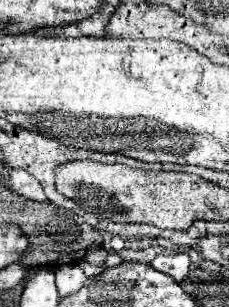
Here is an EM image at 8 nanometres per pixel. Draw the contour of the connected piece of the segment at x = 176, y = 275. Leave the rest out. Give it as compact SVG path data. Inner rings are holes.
M175 253L175 255L159 255L151 261L151 267L171 275L175 281L183 281L189 273L191 259L187 253Z

